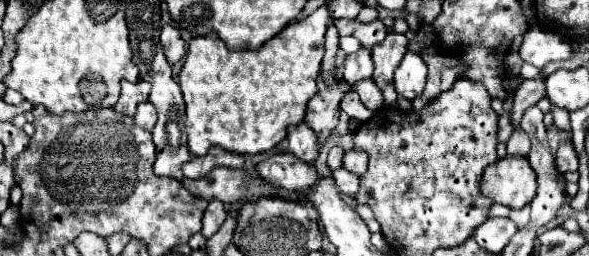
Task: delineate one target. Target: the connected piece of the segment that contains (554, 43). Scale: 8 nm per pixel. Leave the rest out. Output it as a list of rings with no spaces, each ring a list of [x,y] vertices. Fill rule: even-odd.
[[[533,27],[531,31],[527,31],[523,35],[519,55],[523,61],[541,69],[545,63],[549,63],[553,59],[569,59],[573,55],[573,47],[559,33]]]

